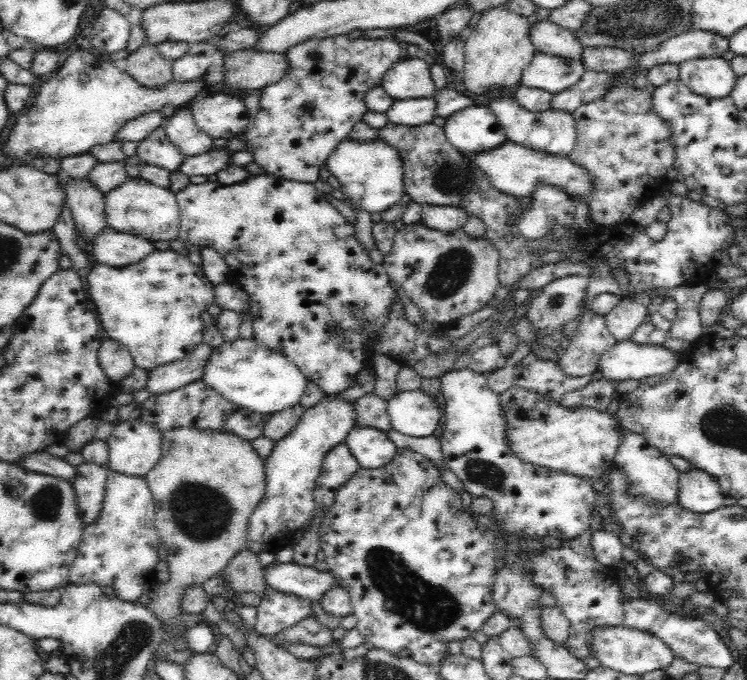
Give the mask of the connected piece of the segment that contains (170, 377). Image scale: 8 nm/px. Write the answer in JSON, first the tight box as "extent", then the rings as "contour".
{"extent":[146,343,212,395],"contour":[[[200,343],[183,360],[149,370],[146,389],[154,395],[165,394],[200,381],[211,353],[212,347]]]}

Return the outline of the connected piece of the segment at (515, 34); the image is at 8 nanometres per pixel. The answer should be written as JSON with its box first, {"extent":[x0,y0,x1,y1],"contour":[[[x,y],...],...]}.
{"extent":[461,5,536,96],"contour":[[[504,5],[490,7],[482,13],[480,21],[464,38],[465,65],[461,81],[466,92],[476,96],[486,96],[497,90],[516,91],[521,84],[522,71],[536,52],[529,39],[530,24],[525,17],[514,14]]]}

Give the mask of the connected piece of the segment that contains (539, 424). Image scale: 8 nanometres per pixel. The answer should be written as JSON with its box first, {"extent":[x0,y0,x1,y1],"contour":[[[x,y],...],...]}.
{"extent":[499,385,622,478],"contour":[[[516,385],[499,395],[501,409],[505,415],[505,426],[508,427],[506,438],[513,454],[532,466],[546,467],[557,473],[573,474],[580,478],[592,478],[600,476],[606,469],[613,468],[614,456],[621,445],[622,425],[621,421],[612,418],[606,411],[588,408],[562,408],[562,405],[550,401],[544,395],[517,387]]]}

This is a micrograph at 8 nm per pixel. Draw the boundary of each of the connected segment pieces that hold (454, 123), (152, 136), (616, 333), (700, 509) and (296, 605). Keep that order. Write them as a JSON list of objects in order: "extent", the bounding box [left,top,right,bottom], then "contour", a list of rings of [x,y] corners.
[{"extent":[442,105,506,153],"contour":[[[472,105],[446,118],[442,126],[448,142],[466,153],[482,153],[506,142],[496,115],[483,105]]]},{"extent":[136,127,184,173],"contour":[[[158,127],[141,140],[136,148],[136,155],[144,165],[156,165],[172,173],[182,162],[184,155],[168,140],[165,127]]]},{"extent":[603,297,648,342],"contour":[[[624,297],[603,317],[605,326],[617,342],[629,340],[635,329],[648,319],[647,307],[645,300],[636,301]]]},{"extent":[678,469,725,513],"contour":[[[698,469],[679,474],[678,504],[695,513],[709,513],[723,505],[725,494],[716,478]]]},{"extent":[255,587,313,636],"contour":[[[268,587],[262,596],[262,602],[257,607],[258,620],[255,632],[261,636],[278,634],[282,629],[294,626],[313,614],[310,600],[302,599],[292,594],[285,594]]]}]

